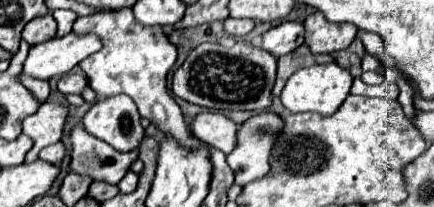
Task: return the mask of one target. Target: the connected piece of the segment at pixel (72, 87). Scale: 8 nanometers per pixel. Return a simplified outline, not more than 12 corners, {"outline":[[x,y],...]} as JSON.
{"outline":[[64,74],[56,86],[62,94],[80,94],[86,78]]}

